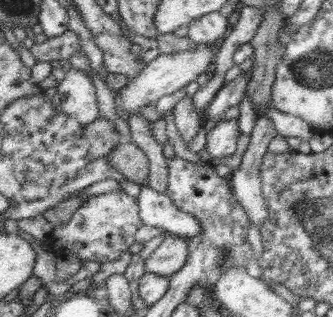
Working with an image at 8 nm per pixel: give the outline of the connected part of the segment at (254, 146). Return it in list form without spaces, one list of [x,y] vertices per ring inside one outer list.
[[[266,116],[258,117],[241,164],[229,176],[232,193],[245,209],[249,224],[259,225],[260,228],[268,215],[262,195],[260,168],[263,157],[268,153],[267,146],[277,134],[271,119]]]

